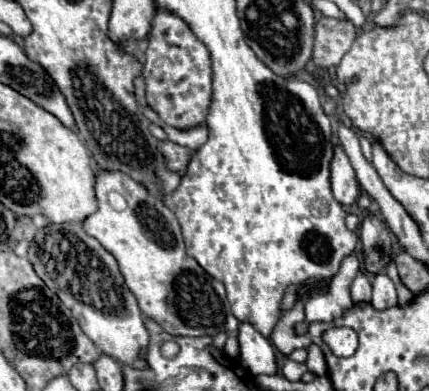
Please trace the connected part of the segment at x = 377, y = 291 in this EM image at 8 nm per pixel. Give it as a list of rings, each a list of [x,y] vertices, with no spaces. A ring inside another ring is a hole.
[[[377,275],[373,281],[373,299],[371,305],[375,309],[389,309],[393,305],[397,305],[397,291],[393,281],[387,275]]]

